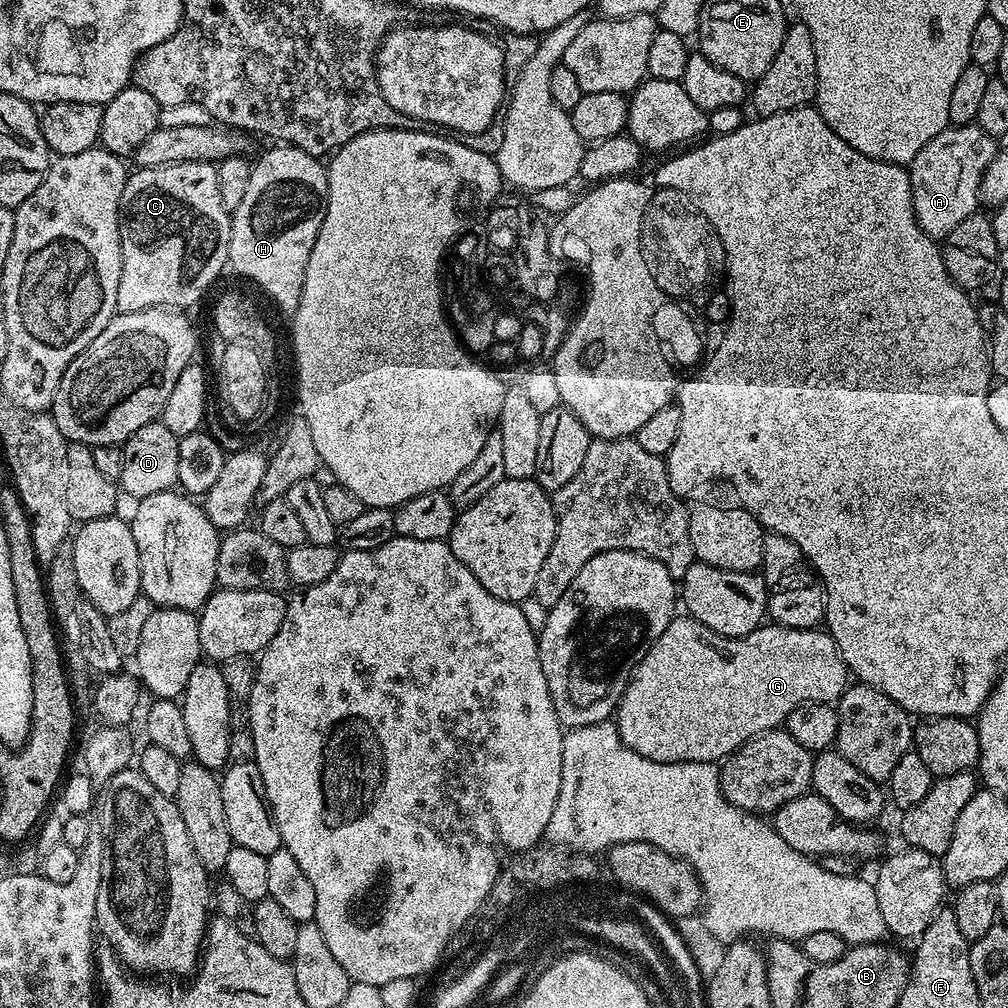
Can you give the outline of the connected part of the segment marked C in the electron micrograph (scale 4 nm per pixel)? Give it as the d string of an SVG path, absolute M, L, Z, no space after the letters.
M183 160L166 166L136 168L122 190L120 203L122 274L118 278L117 313L147 308L189 310L194 307L228 264L231 229L232 214L222 202L215 163Z

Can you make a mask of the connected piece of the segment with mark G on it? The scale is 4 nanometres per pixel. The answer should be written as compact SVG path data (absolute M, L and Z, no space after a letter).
M680 614L672 619L670 626L666 626L664 633L654 641L650 650L642 658L642 662L628 677L628 685L614 713L614 723L625 746L642 754L642 758L650 758L654 762L662 762L663 764L685 764L686 762L716 764L738 751L747 740L753 740L755 736L761 736L764 732L779 729L798 706L803 704L835 705L849 684L848 668L844 664L844 659L840 657L840 651L834 638L828 635L827 631L815 628L781 628L779 624L768 622L755 628L750 634L733 638L720 636L717 632L712 632L706 626L702 626L702 622L693 620L687 614Z

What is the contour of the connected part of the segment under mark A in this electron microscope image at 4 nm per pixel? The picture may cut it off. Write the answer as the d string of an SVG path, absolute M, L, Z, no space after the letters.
M975 122L946 127L918 150L908 168L908 177L912 183L914 218L927 236L947 238L962 218L977 211L976 203L979 205L982 200L984 171L997 151L997 141Z

